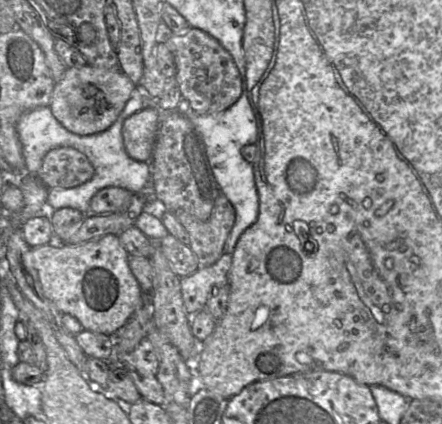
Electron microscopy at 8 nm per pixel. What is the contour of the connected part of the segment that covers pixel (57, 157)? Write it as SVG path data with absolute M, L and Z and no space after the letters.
M57 147L43 158L37 178L48 188L74 188L94 175L88 158L71 147Z

